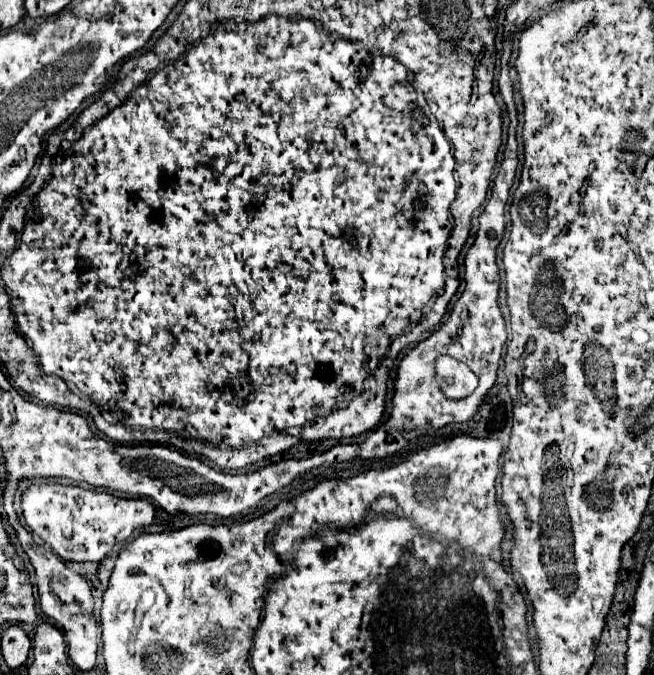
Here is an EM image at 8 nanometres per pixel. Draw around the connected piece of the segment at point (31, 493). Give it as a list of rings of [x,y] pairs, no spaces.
[[[34,483],[22,493],[22,515],[42,541],[64,561],[102,561],[114,543],[124,543],[136,529],[154,521],[154,505],[146,499],[114,497],[104,491],[62,483]]]

